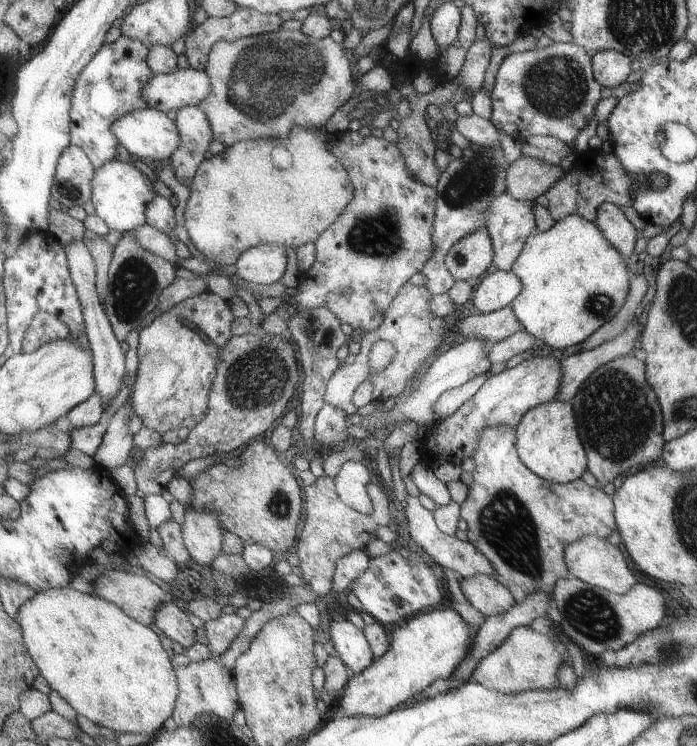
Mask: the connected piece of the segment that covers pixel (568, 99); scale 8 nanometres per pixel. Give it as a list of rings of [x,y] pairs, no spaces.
[[[549,44],[545,48],[535,48],[529,52],[507,54],[497,72],[495,84],[491,90],[491,118],[489,122],[507,132],[515,142],[523,144],[529,138],[557,138],[561,144],[571,146],[571,140],[585,128],[589,118],[593,116],[595,104],[599,102],[599,82],[593,76],[593,62],[585,48],[575,44]]]

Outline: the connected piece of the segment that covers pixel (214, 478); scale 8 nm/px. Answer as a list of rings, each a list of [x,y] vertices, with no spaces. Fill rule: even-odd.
[[[263,440],[253,442],[239,456],[243,458],[241,468],[227,468],[225,464],[213,464],[209,470],[189,480],[195,488],[191,506],[197,510],[215,510],[221,514],[225,530],[235,532],[247,544],[265,544],[275,550],[279,558],[287,556],[287,550],[295,544],[297,528],[303,508],[301,482],[295,474],[279,460],[275,446]]]

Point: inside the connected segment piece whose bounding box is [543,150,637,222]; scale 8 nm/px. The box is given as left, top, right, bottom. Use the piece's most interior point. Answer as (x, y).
(580, 192)

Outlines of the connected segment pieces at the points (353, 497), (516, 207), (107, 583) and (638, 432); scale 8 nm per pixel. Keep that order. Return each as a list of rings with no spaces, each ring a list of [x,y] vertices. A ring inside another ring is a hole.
[[[345,462],[333,480],[341,494],[341,502],[345,502],[351,510],[357,510],[357,514],[363,516],[369,516],[375,510],[371,468],[367,462]]]
[[[501,194],[499,198],[495,198],[491,202],[491,206],[485,210],[485,230],[491,236],[493,242],[493,266],[497,270],[509,272],[515,264],[515,260],[519,258],[519,254],[523,252],[525,242],[529,240],[529,236],[535,234],[535,212],[533,212],[533,202],[523,202],[523,200],[515,200],[509,194]]]
[[[103,570],[93,588],[95,596],[119,604],[129,616],[145,626],[155,624],[159,608],[175,598],[145,574],[127,574],[115,570]]]
[[[633,354],[615,358],[615,360],[599,366],[597,370],[593,370],[581,382],[581,386],[577,388],[575,396],[569,402],[573,406],[579,440],[583,444],[583,448],[585,448],[587,472],[591,472],[601,486],[605,486],[607,482],[615,480],[615,476],[619,476],[621,472],[625,472],[633,464],[647,466],[647,464],[661,462],[661,454],[663,454],[663,446],[665,446],[661,404],[655,398],[655,392],[653,392],[651,384],[647,382],[645,364],[639,362],[639,360],[635,360]]]

